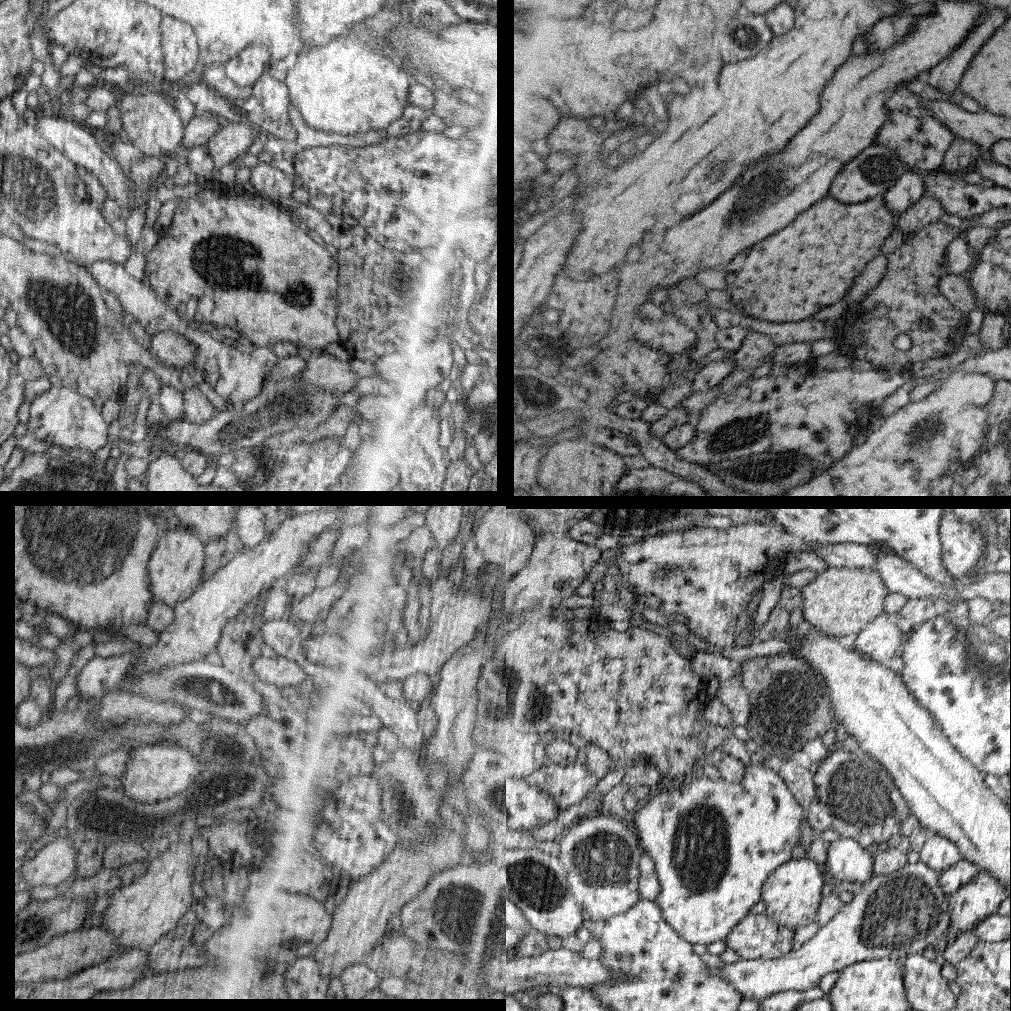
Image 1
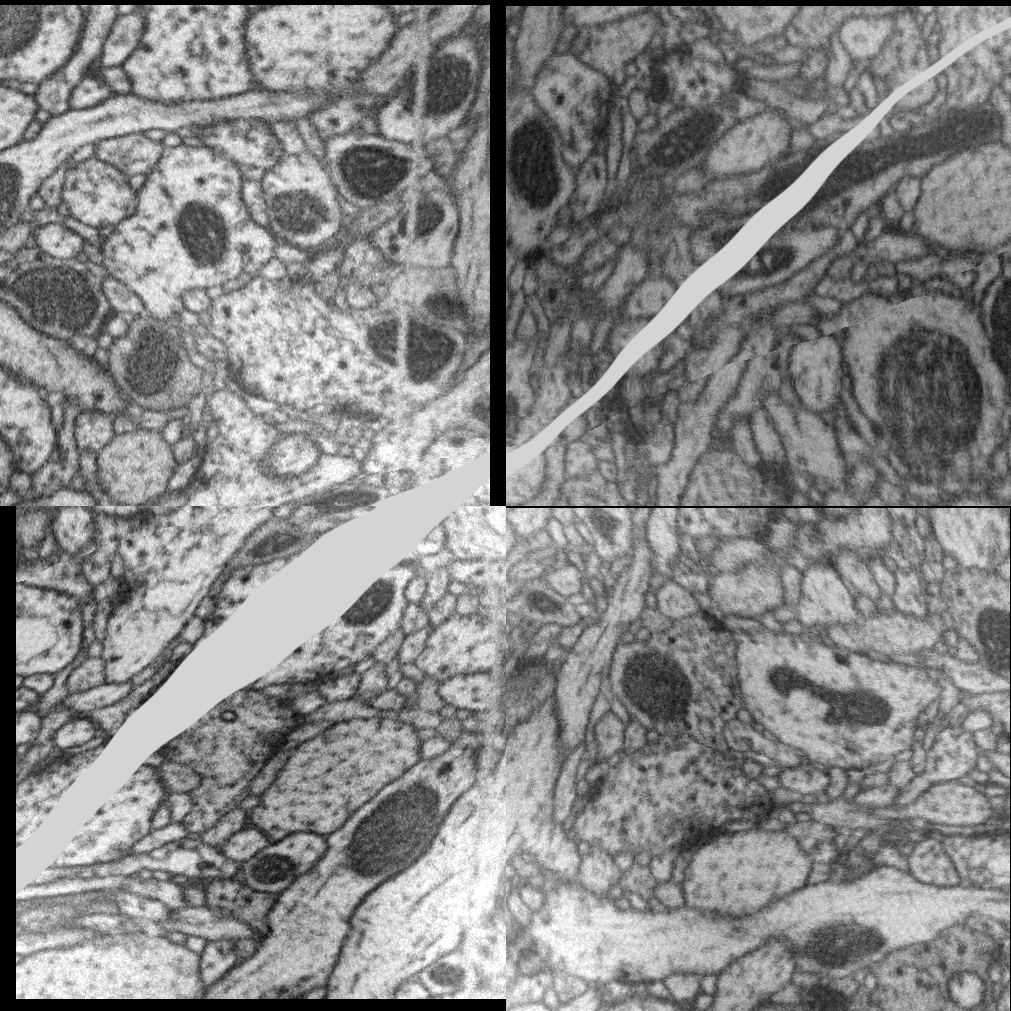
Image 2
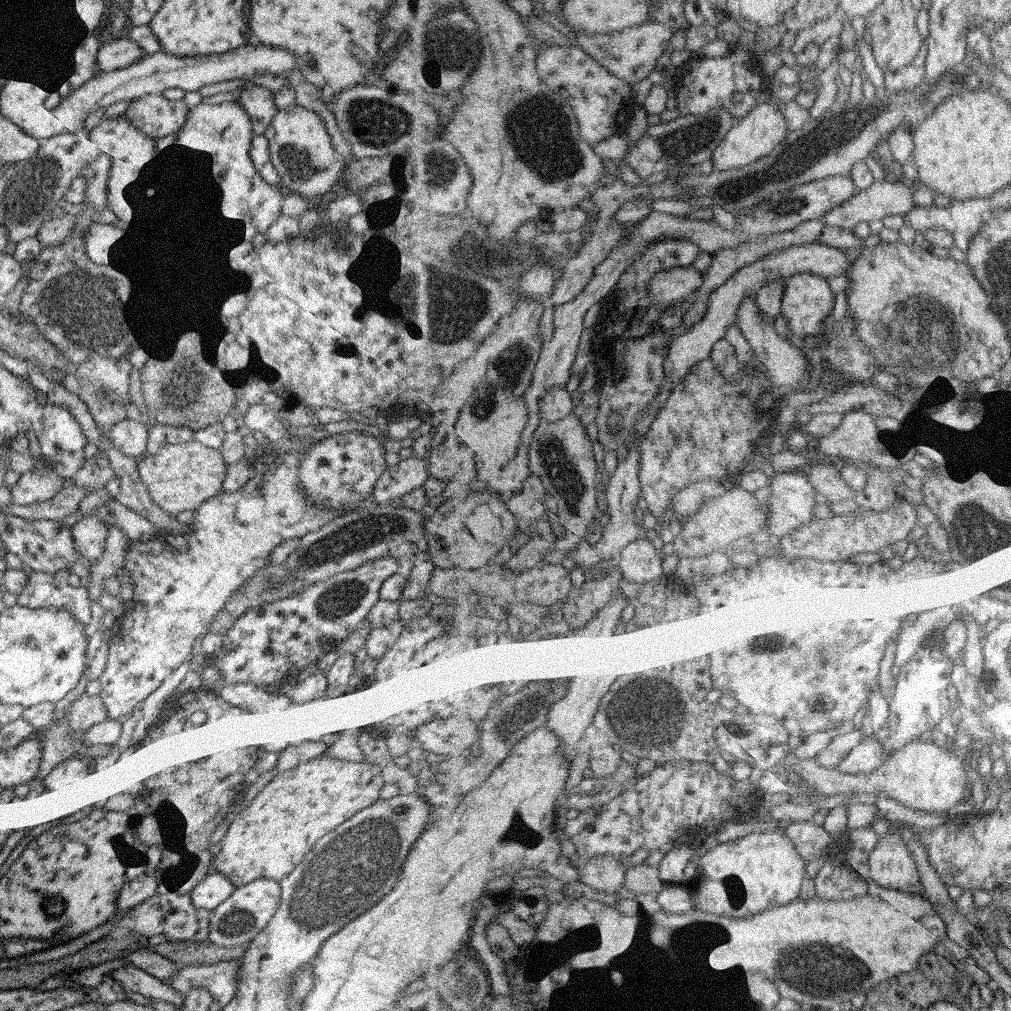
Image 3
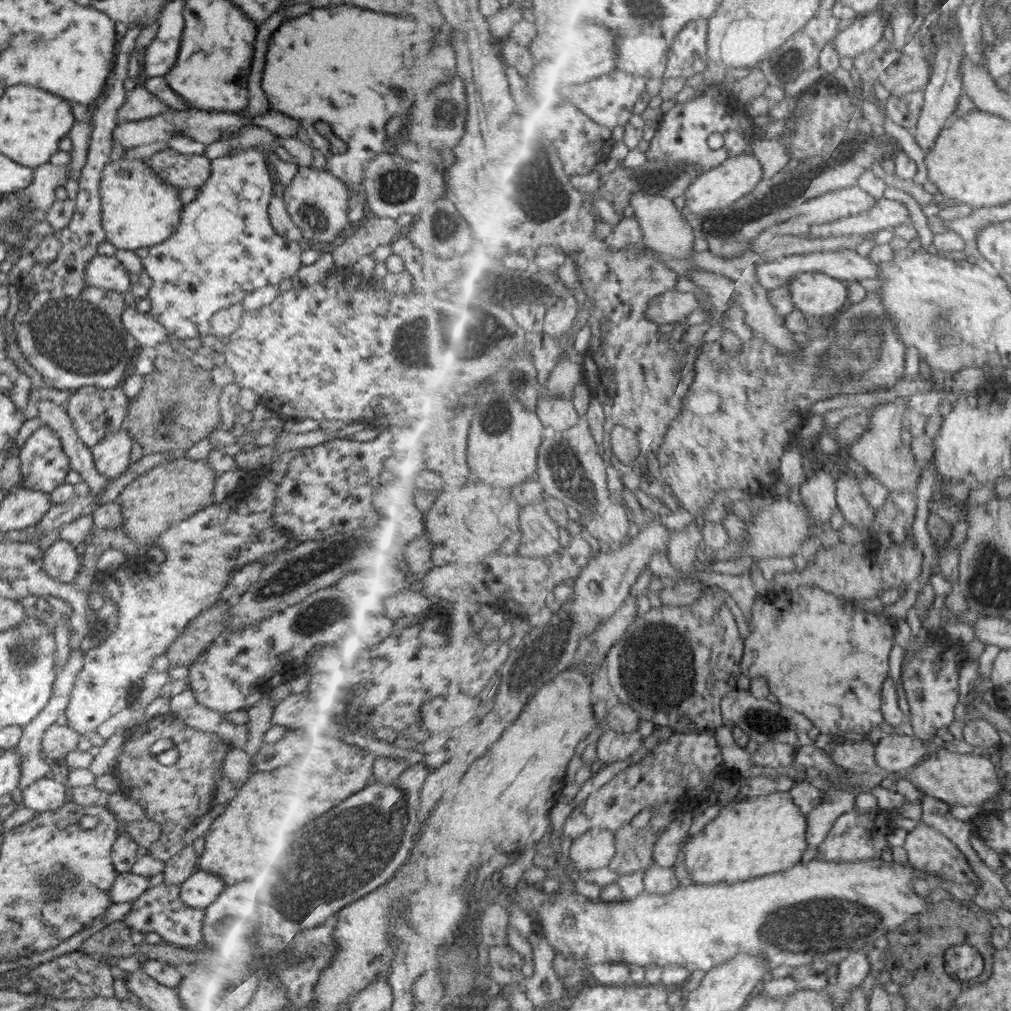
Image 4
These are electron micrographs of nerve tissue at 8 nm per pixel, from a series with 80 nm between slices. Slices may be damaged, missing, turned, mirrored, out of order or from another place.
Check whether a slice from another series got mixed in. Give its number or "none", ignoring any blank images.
none

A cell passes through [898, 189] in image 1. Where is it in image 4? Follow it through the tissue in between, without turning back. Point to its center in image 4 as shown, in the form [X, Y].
[198, 890]

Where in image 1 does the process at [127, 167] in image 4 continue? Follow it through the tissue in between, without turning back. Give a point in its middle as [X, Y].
[793, 892]

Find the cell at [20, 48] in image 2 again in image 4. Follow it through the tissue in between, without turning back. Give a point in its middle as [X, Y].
[36, 36]

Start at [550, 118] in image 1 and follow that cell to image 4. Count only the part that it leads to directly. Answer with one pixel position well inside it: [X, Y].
[594, 849]

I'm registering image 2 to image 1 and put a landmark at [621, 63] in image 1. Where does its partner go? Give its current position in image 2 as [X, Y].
[537, 943]

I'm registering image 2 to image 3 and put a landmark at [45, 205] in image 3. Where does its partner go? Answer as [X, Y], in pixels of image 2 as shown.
[5, 208]

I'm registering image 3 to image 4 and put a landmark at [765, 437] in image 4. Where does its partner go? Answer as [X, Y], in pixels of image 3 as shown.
[744, 436]

